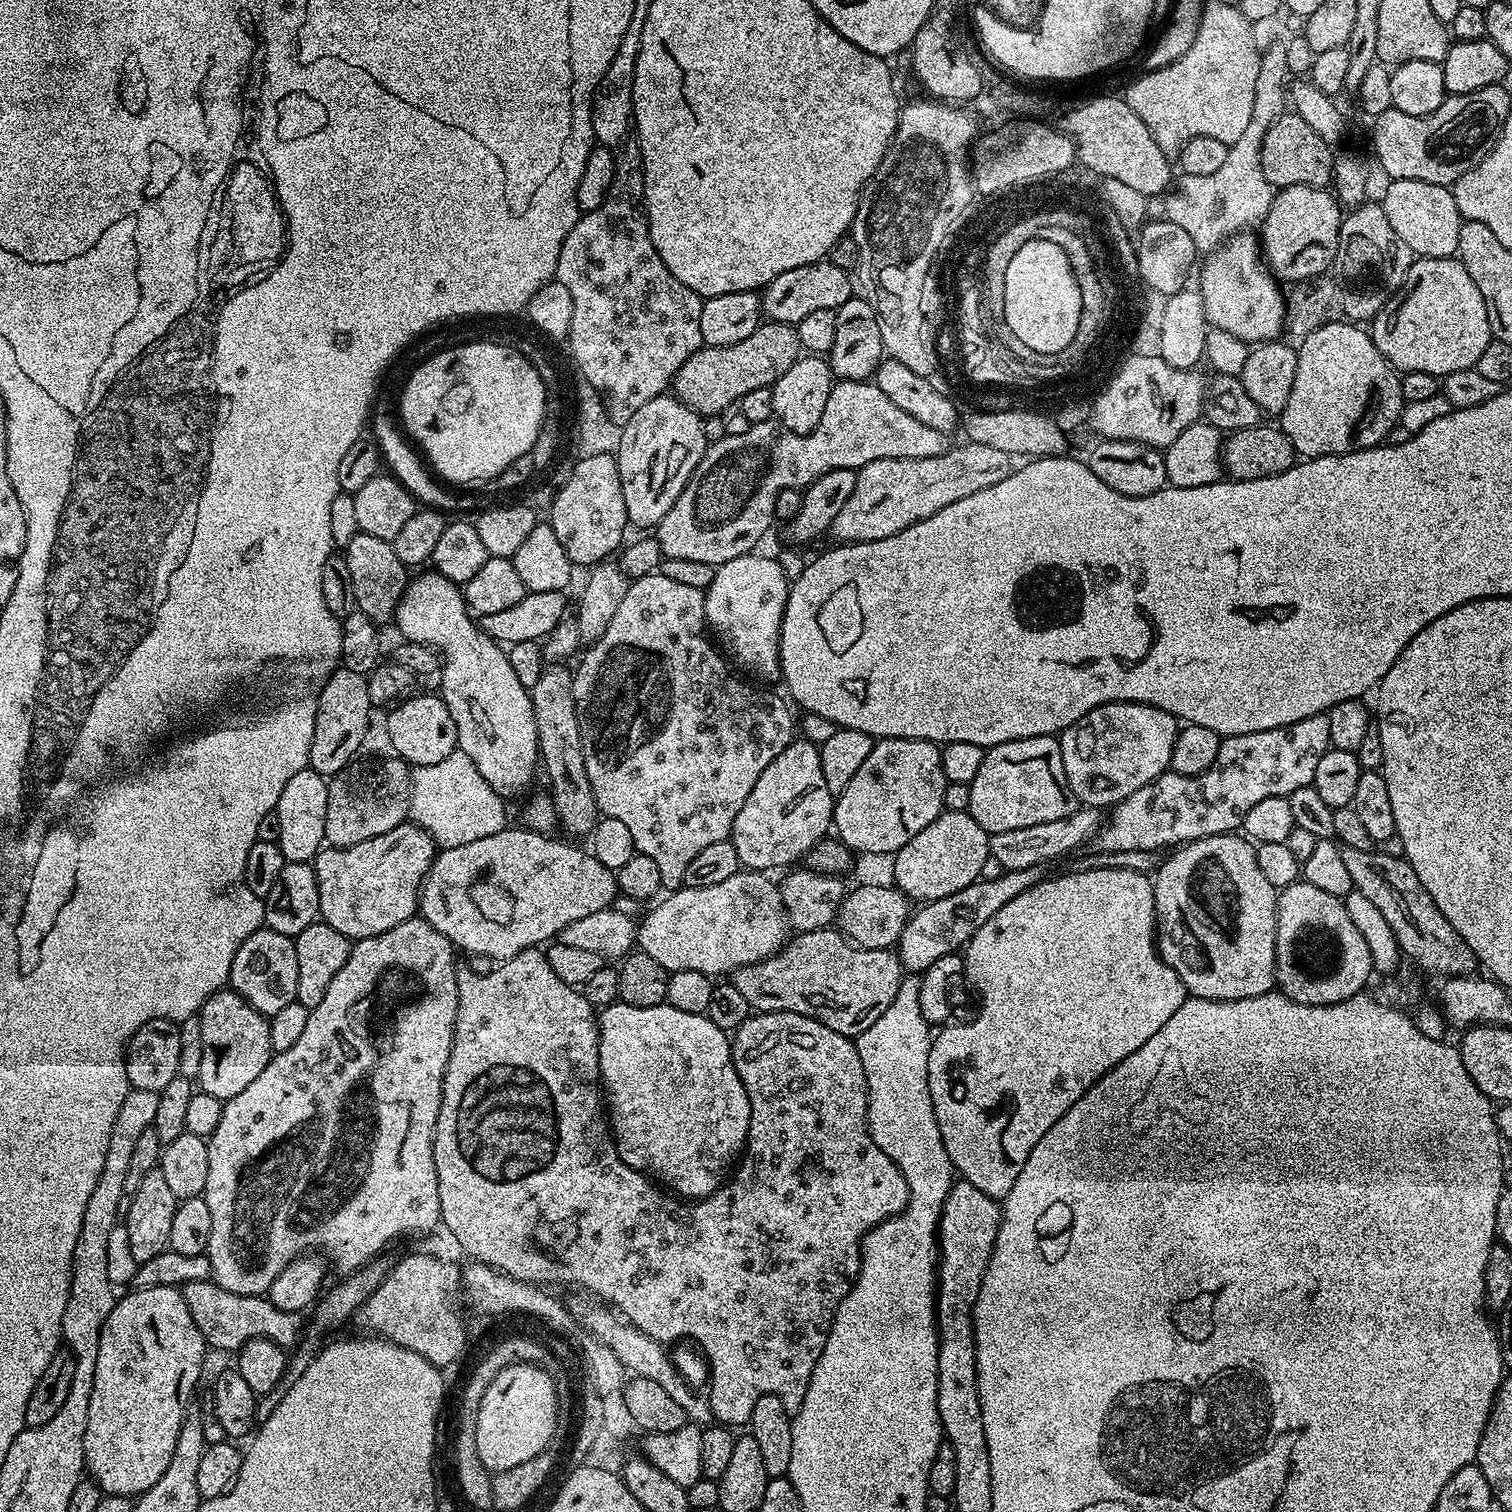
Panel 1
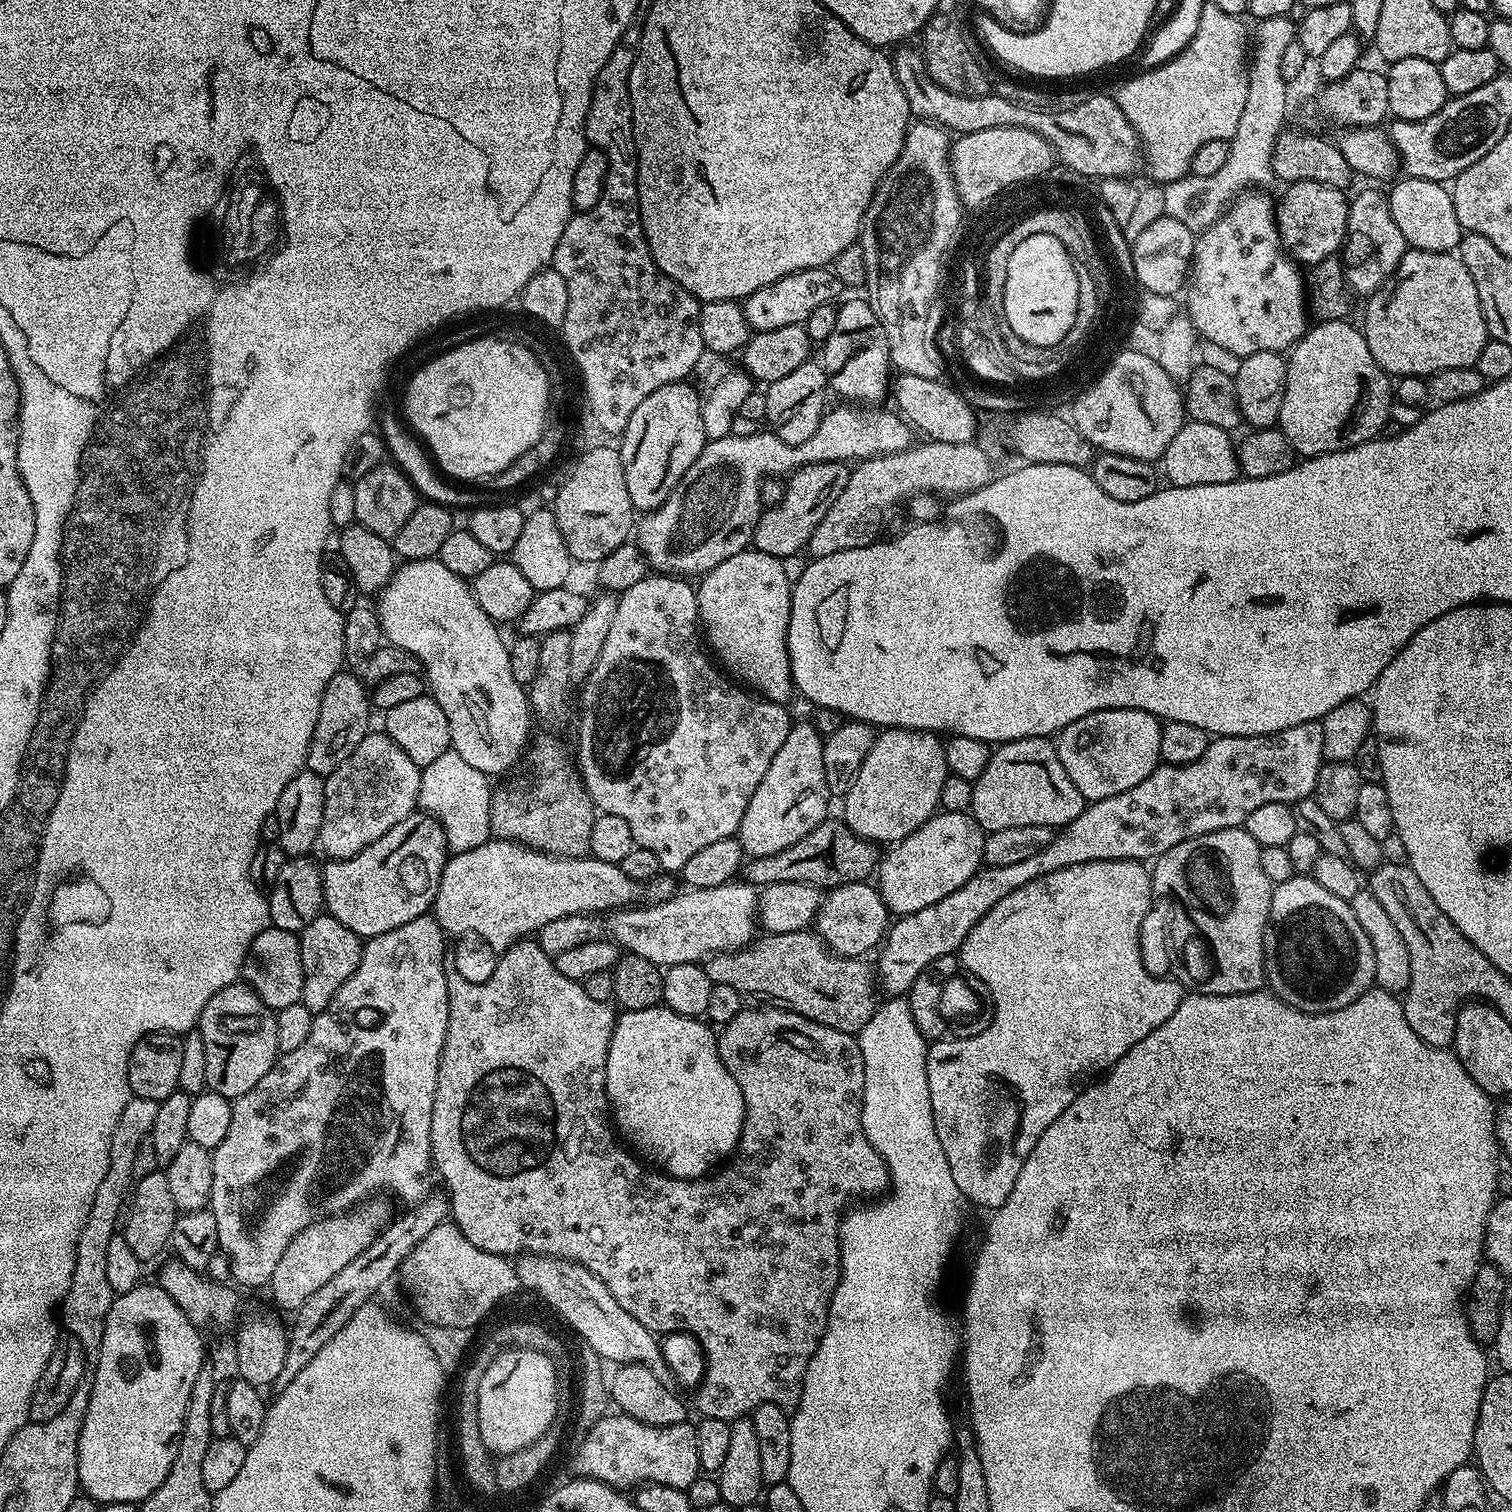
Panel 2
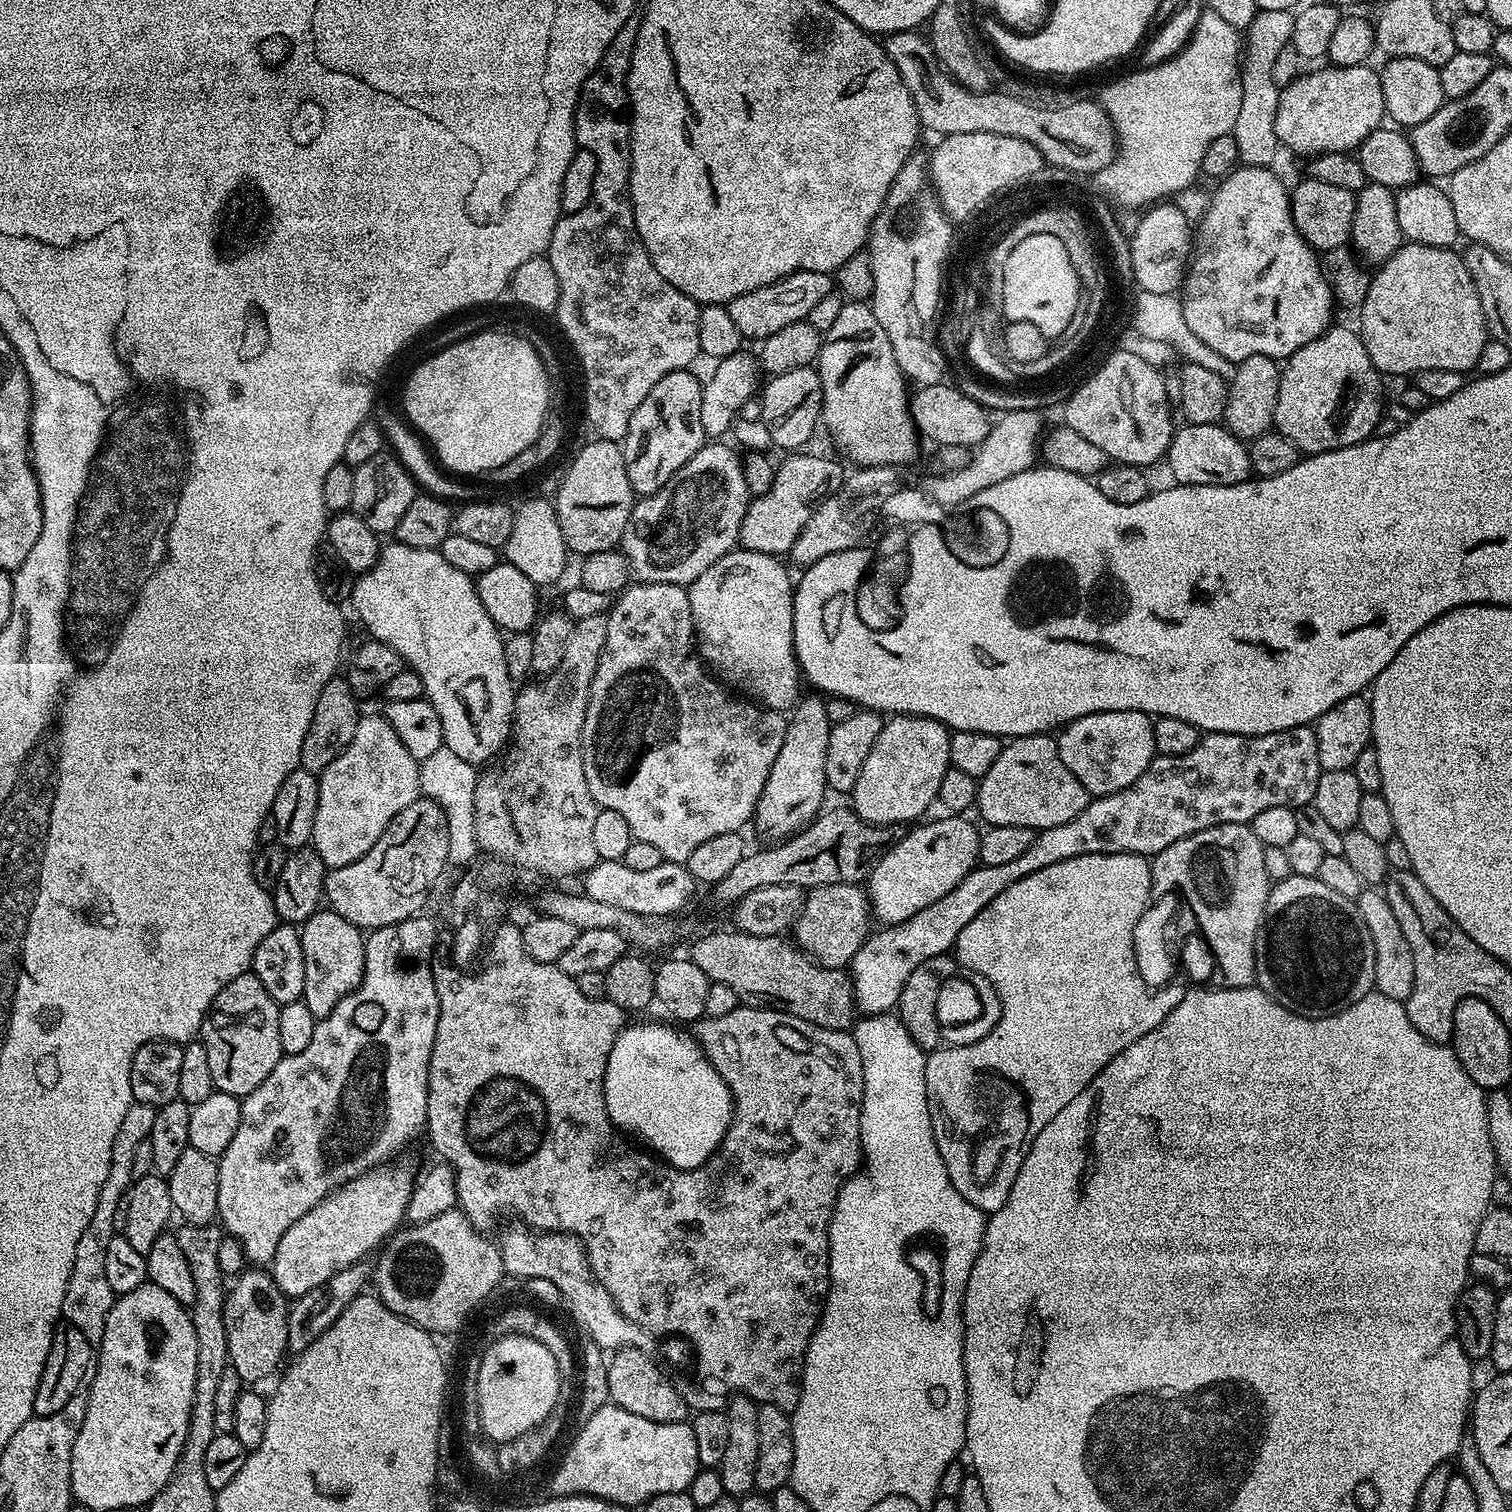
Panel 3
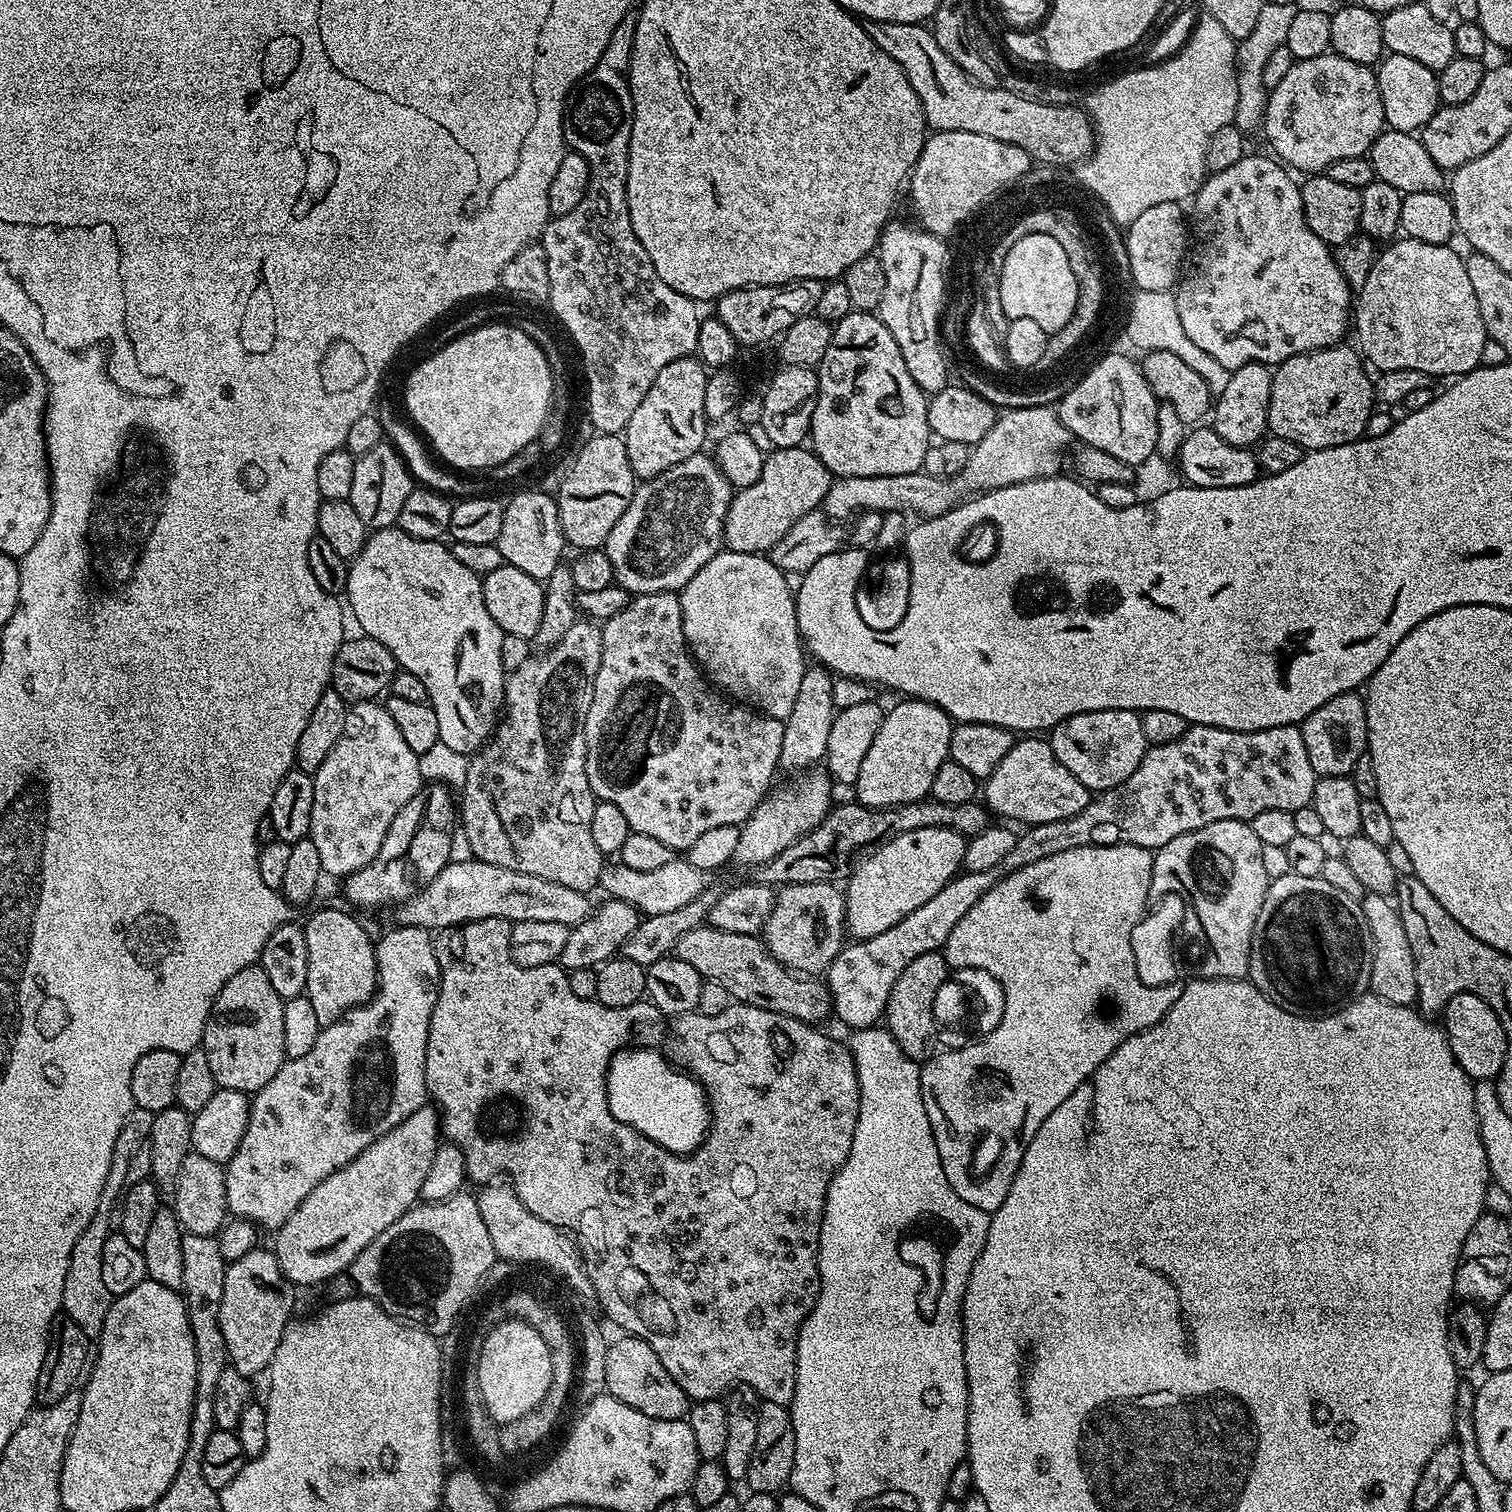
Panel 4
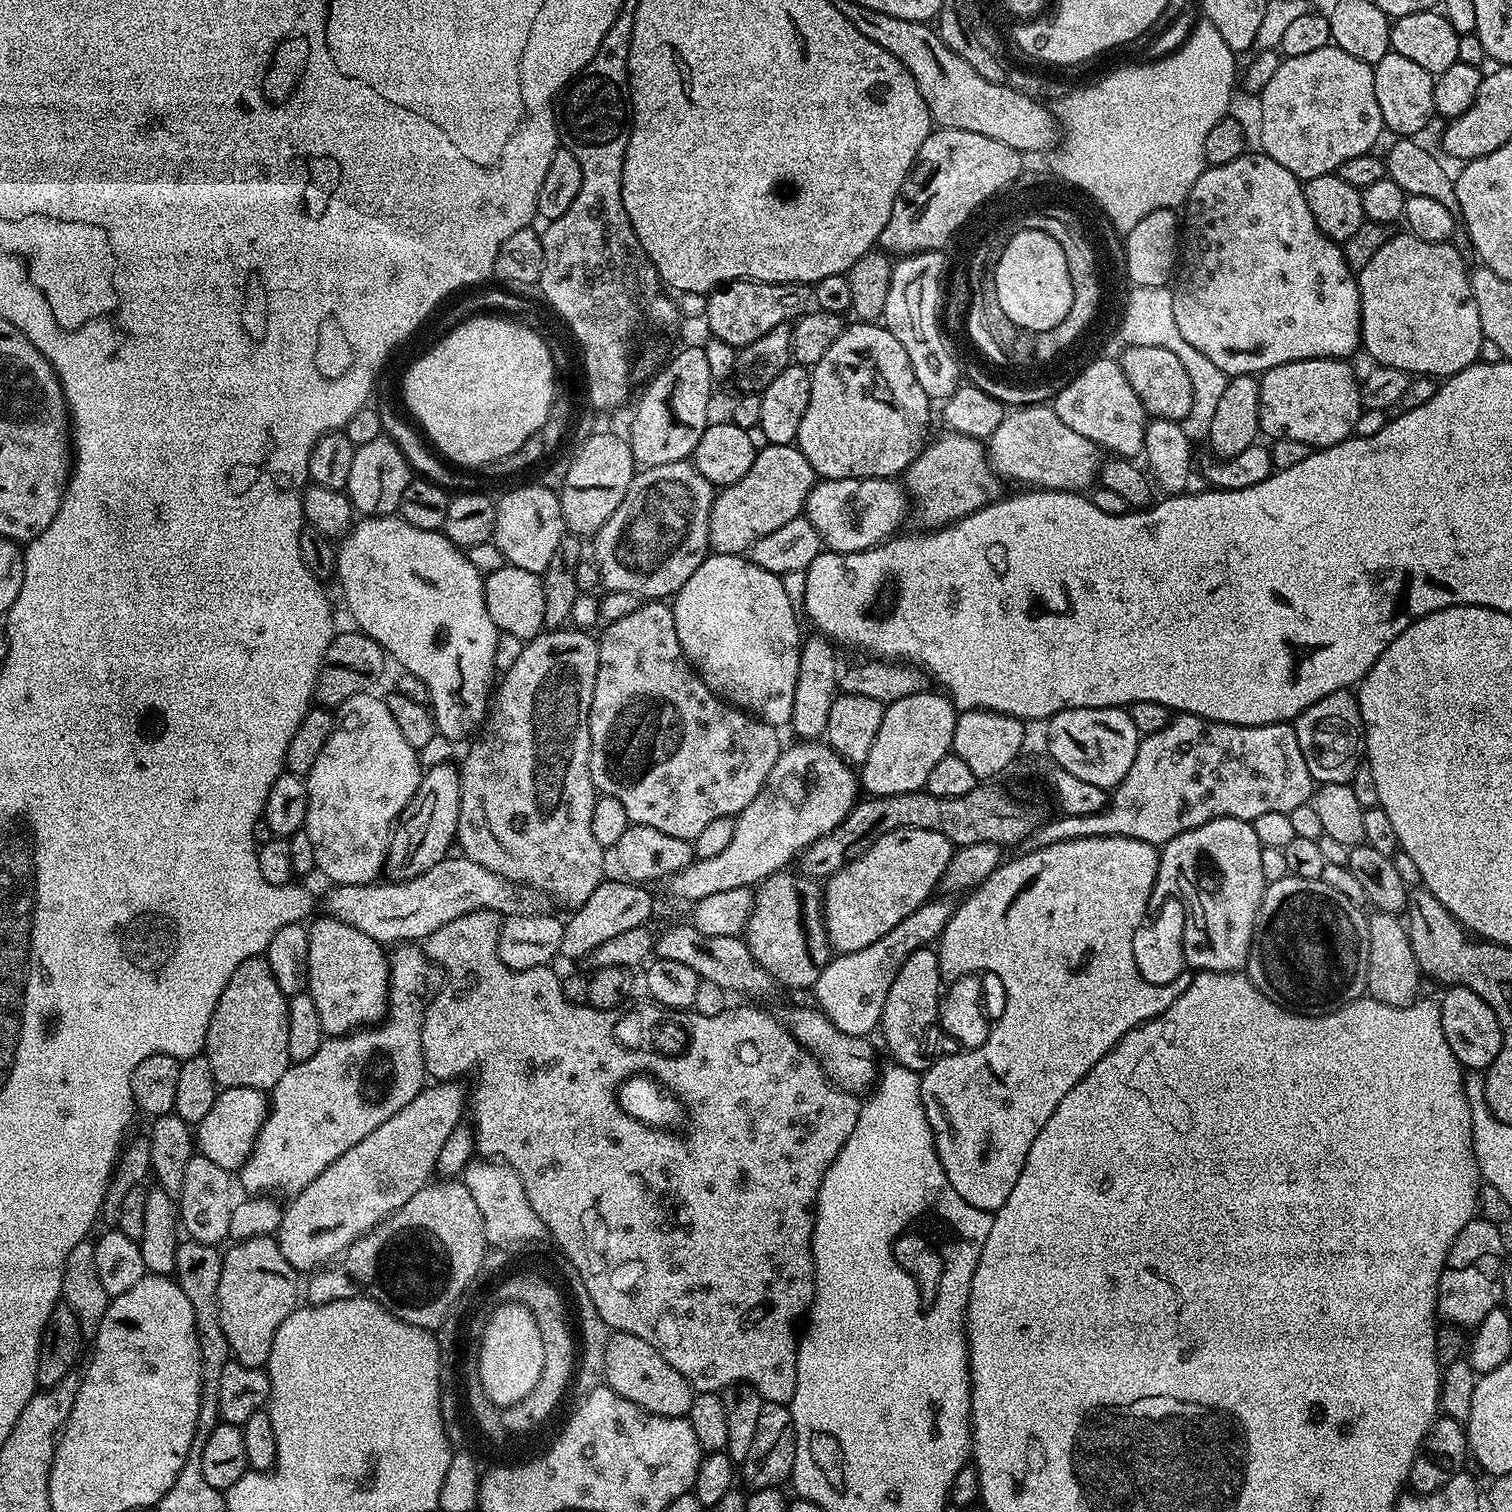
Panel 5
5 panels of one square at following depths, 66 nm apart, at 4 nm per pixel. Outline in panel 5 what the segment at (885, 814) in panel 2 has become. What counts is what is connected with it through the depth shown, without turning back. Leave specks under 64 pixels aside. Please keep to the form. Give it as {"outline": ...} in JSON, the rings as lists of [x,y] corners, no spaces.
{"outline":[[[916,692],[898,698],[885,707],[874,746],[870,746],[870,754],[858,772],[859,783],[868,796],[893,796],[921,791],[938,758],[952,752],[958,709],[947,695],[936,692]]]}

